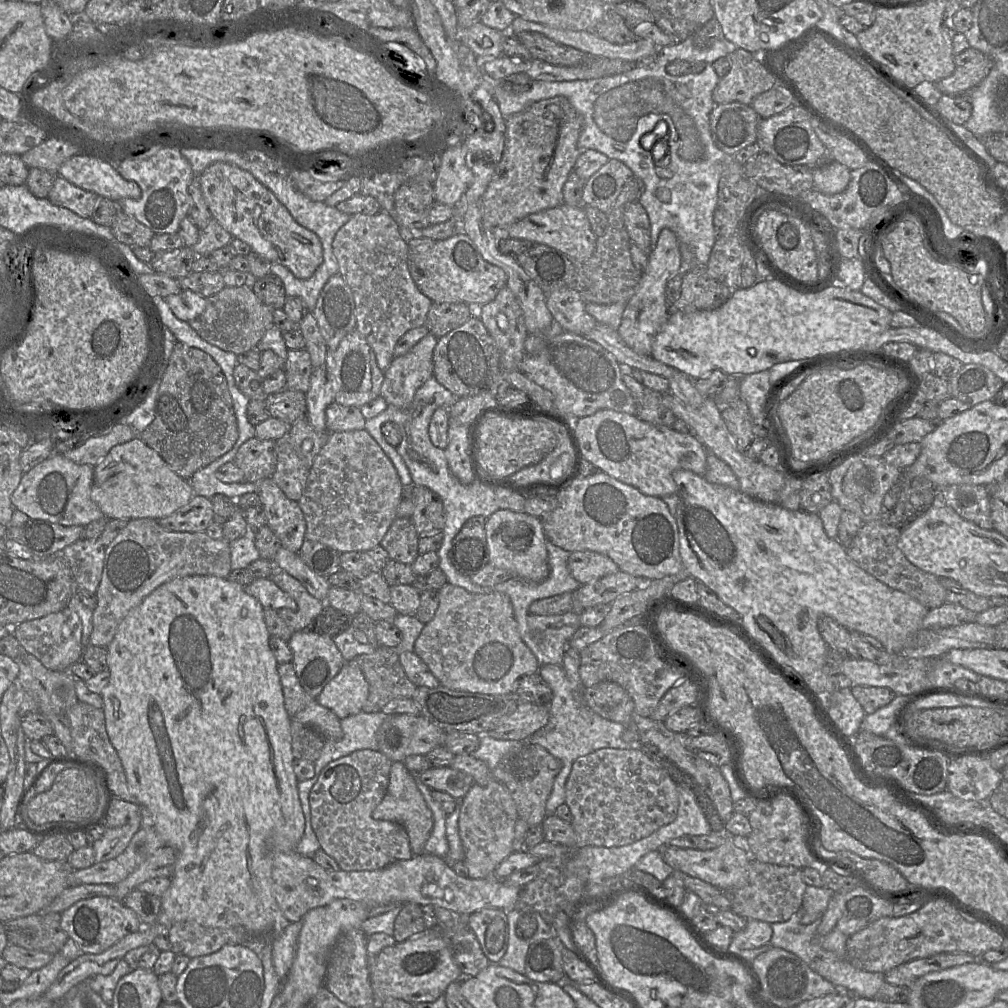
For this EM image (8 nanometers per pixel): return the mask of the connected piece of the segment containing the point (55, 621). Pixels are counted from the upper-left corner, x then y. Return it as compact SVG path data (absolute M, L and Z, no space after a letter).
M67 607L41 618L25 621L11 629L20 645L49 670L70 670L74 663L81 661L84 651L81 642L82 623L78 614Z

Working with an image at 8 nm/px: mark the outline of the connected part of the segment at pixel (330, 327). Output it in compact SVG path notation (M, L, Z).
M339 272L332 275L324 285L312 313L329 350L335 350L341 340L356 329L354 297L351 288Z

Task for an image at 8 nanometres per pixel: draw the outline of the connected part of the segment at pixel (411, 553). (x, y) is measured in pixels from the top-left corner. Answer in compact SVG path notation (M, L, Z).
M396 518L380 545L391 560L411 565L419 555L419 537L411 518Z

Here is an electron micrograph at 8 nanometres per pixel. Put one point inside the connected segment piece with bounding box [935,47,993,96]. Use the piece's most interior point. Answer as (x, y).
(972, 66)

